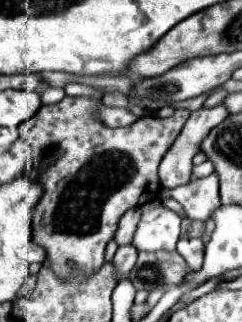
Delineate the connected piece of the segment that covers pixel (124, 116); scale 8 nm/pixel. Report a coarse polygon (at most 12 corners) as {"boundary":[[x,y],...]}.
{"boundary":[[99,106],[97,114],[107,126],[129,126],[137,120],[127,108]]}

